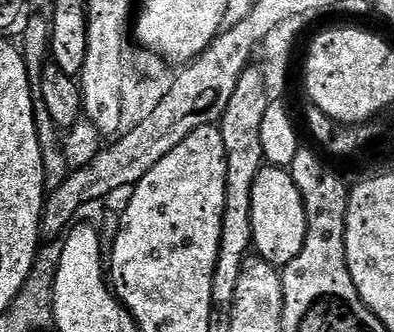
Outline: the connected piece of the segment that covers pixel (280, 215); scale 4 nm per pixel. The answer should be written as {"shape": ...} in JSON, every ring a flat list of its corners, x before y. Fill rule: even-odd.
{"shape":[[266,165,259,177,255,177,255,189,251,189,251,229,253,251,272,267,283,269,299,253,303,253,303,241,307,241,307,213,303,197,292,175,283,167]]}

